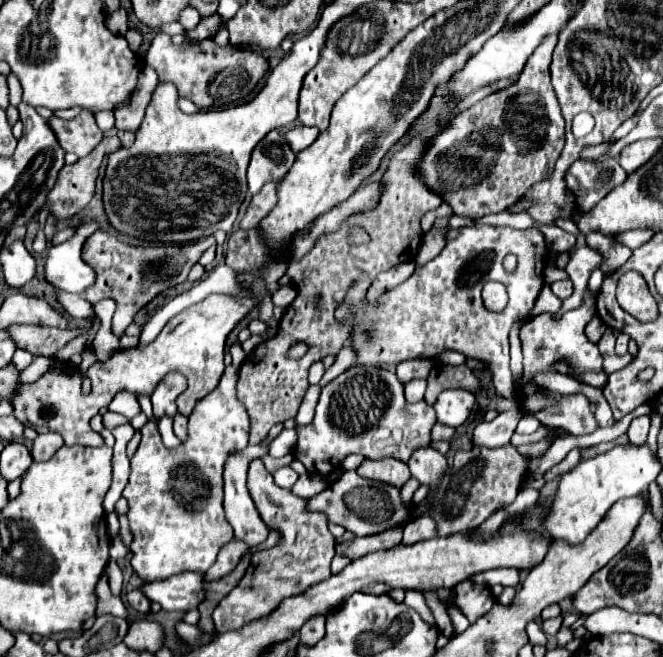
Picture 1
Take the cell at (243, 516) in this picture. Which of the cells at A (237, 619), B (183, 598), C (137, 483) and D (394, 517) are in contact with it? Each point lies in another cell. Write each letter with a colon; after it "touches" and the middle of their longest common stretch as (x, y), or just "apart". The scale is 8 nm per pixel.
A: touches (251, 496)
B: apart
C: touches (223, 488)
D: apart

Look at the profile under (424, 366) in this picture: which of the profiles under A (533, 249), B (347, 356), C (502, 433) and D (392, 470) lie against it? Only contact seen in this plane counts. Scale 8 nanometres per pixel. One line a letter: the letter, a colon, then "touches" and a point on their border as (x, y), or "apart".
A: touches (402, 361)
B: apart
C: apart
D: apart

